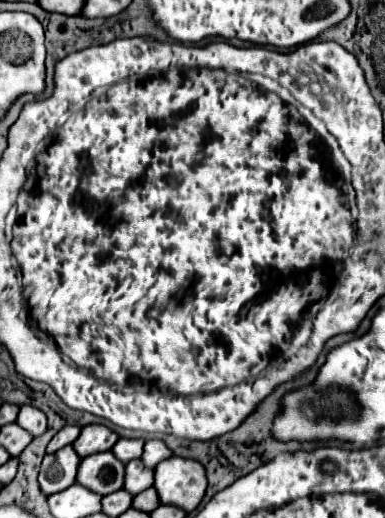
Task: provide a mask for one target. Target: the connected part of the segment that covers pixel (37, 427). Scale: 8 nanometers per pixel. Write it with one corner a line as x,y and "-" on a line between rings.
21,405
21,411
19,411
19,417
17,417
17,423
21,427
27,427
27,431
37,437
37,435
43,435
45,429
47,429
47,417
41,409
33,407
33,405

